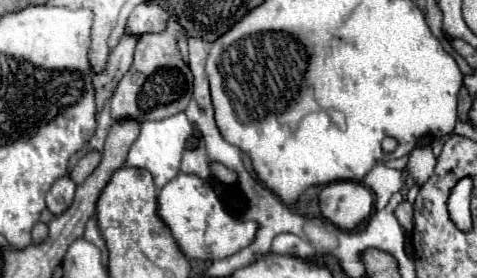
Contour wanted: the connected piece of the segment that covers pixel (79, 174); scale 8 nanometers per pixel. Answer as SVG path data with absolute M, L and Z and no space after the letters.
M88 151L80 161L78 161L78 165L72 169L72 173L70 173L70 177L74 179L74 183L76 185L80 185L80 183L84 183L84 179L94 171L94 167L100 163L100 153L98 151Z

